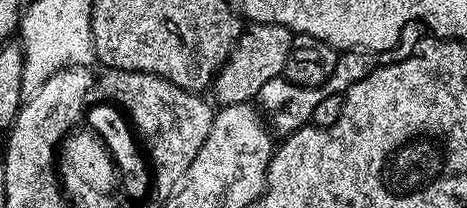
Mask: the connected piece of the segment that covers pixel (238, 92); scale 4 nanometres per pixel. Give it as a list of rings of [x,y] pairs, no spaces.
[[[252,23],[245,26],[240,32],[240,40],[234,45],[231,55],[222,70],[216,74],[210,88],[211,94],[216,94],[215,102],[220,107],[252,103],[268,81],[283,76],[293,38],[293,32],[277,23]]]

